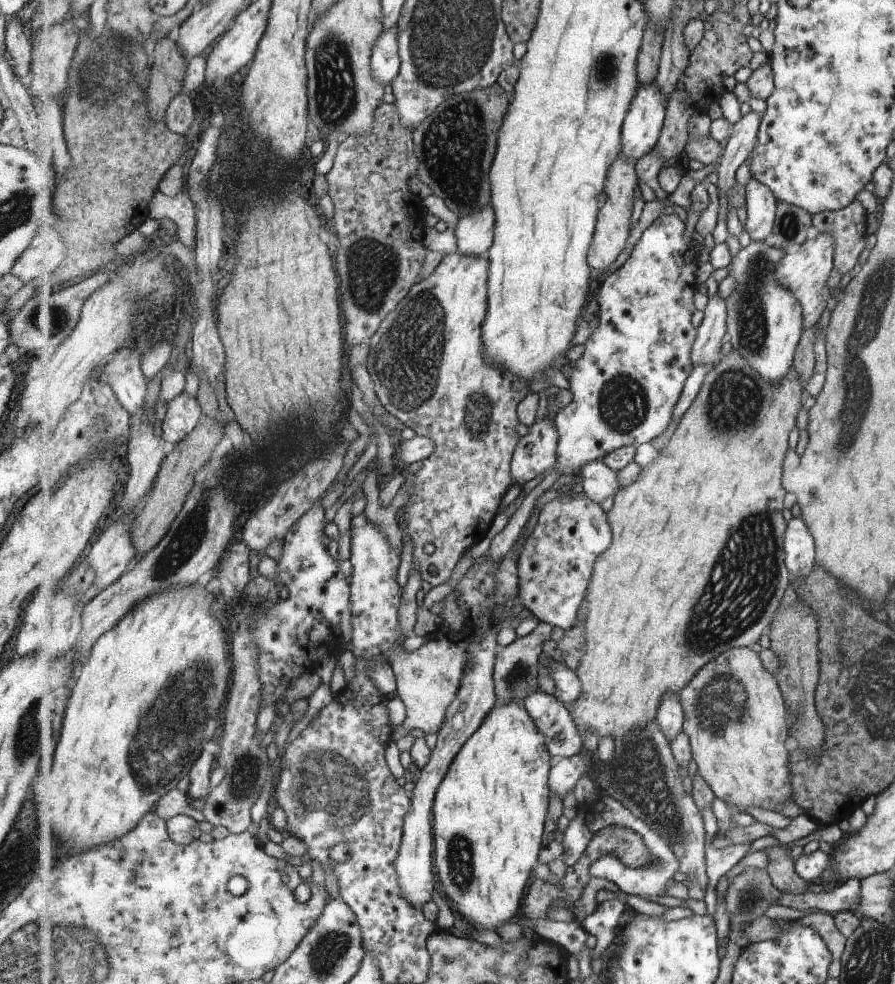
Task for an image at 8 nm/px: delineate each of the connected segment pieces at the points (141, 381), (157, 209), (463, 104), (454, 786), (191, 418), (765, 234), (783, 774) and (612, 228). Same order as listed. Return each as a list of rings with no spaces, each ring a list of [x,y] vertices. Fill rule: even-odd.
[[[137,349],[118,350],[105,366],[102,377],[132,416],[141,415],[145,411],[149,384],[142,370],[142,360]]]
[[[185,189],[173,197],[156,193],[149,204],[149,209],[152,219],[168,218],[174,222],[180,233],[179,240],[185,247],[196,252],[198,248],[198,221],[195,216],[196,205],[191,200],[191,196]]]
[[[498,84],[472,93],[450,97],[414,132],[421,158],[417,176],[429,184],[432,195],[441,198],[459,218],[488,208],[492,189],[490,173],[498,152],[500,131],[508,116],[512,98]],[[469,104],[469,112],[467,112]]]
[[[517,702],[495,706],[494,710],[487,716],[484,724],[475,732],[475,735],[463,746],[462,752],[455,758],[450,767],[446,780],[441,784],[434,803],[434,840],[435,840],[435,867],[439,881],[443,885],[445,897],[449,898],[454,905],[455,911],[460,914],[462,920],[467,921],[475,931],[496,931],[502,925],[511,922],[519,910],[522,910],[524,898],[533,882],[535,866],[540,860],[544,831],[549,814],[549,787],[552,753],[548,750],[547,740],[537,729],[536,722],[529,715],[525,706]]]
[[[186,393],[176,397],[162,414],[164,435],[167,446],[172,448],[186,440],[200,424],[203,417],[201,406],[196,398]]]
[[[751,179],[746,186],[746,198],[746,232],[755,243],[771,240],[779,204],[774,193],[765,184]]]
[[[735,648],[701,668],[683,688],[684,730],[689,734],[693,759],[717,799],[743,813],[751,806],[780,811],[793,797],[787,736],[790,710],[779,679],[765,668],[760,653]]]
[[[621,154],[608,176],[606,189],[608,199],[598,216],[596,236],[588,257],[591,269],[598,275],[609,272],[609,268],[615,264],[619,254],[625,250],[629,238],[633,236],[633,204],[637,204],[637,188],[641,188],[637,164],[635,161],[627,161]]]

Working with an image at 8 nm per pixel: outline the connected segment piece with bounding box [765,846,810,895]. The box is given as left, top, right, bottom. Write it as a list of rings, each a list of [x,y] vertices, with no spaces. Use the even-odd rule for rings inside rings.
[[[771,846],[765,848],[769,857],[767,870],[772,879],[772,884],[783,893],[792,893],[803,895],[809,890],[807,883],[796,870],[796,864],[793,864],[789,850],[781,846]]]

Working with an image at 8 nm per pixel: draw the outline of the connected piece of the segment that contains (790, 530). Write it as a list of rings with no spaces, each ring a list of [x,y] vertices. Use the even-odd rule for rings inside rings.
[[[793,517],[788,522],[784,542],[785,556],[791,577],[809,576],[816,564],[816,542],[805,520]]]

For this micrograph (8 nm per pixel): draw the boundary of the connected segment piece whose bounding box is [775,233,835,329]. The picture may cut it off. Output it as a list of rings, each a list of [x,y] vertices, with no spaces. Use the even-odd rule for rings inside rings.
[[[831,233],[818,234],[814,239],[807,240],[799,251],[785,254],[780,261],[780,266],[776,269],[776,280],[780,281],[780,284],[800,301],[804,309],[804,329],[813,328],[830,304],[831,289],[829,289],[828,281],[834,270],[834,246],[835,237]]]

